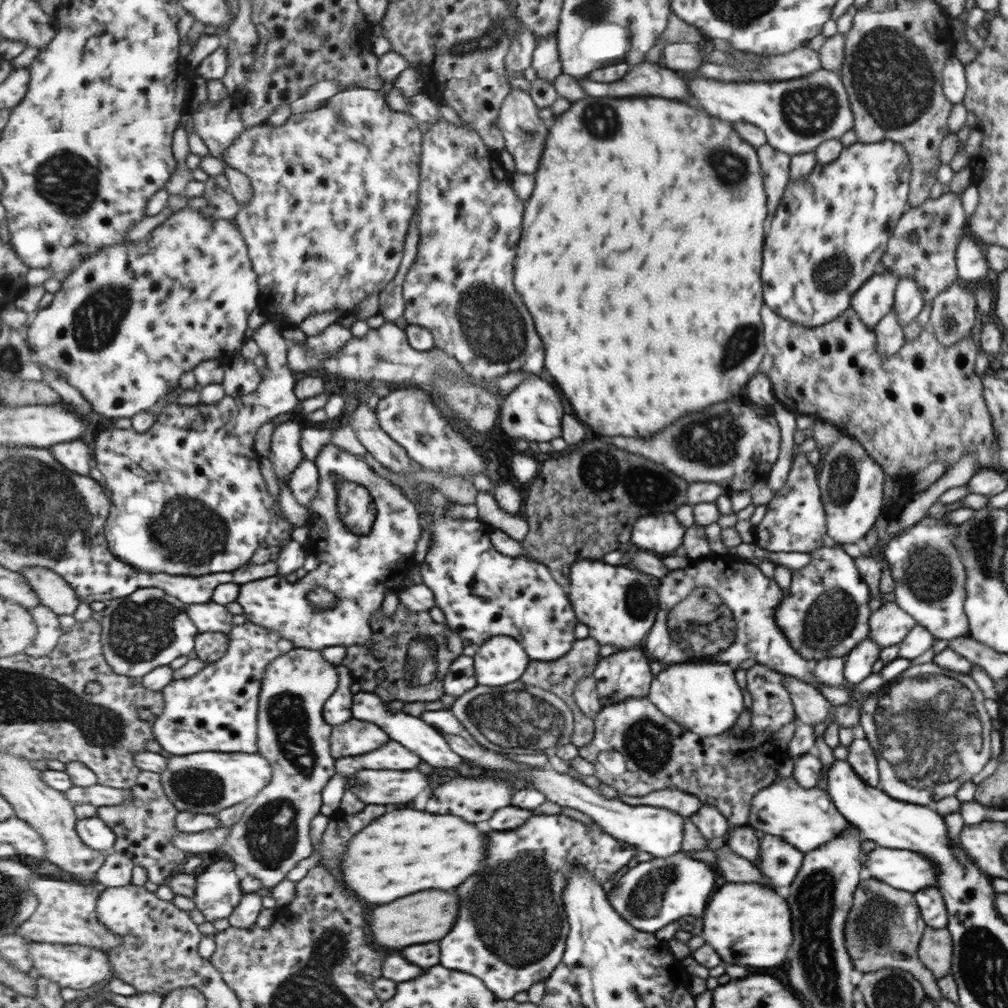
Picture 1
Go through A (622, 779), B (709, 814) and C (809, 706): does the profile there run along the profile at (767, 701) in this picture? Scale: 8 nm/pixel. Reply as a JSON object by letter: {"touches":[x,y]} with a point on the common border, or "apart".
{"A":{"touches":[762,730]},"B":"apart","C":{"touches":[789,697]}}

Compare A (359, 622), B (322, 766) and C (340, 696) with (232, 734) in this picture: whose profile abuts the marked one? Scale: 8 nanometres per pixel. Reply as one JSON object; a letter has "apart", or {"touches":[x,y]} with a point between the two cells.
{"A":{"touches":[273,630]},"B":{"touches":[261,693]},"C":"apart"}

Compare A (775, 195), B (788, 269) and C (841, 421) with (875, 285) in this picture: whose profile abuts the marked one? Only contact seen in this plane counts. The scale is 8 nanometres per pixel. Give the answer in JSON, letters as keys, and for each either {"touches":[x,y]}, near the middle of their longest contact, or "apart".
{"A":"apart","B":{"touches":[858,287]},"C":{"touches":[861,319]}}

